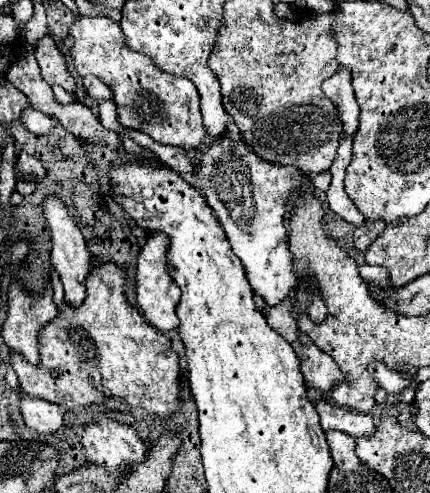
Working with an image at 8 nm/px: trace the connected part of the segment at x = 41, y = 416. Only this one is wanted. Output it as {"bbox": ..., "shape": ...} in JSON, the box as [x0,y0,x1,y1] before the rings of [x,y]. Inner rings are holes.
{"bbox":[20,394,64,434],"shape":[[[20,394],[20,410],[28,428],[38,434],[54,434],[62,428],[64,410],[46,400],[30,400],[30,396]]]}

